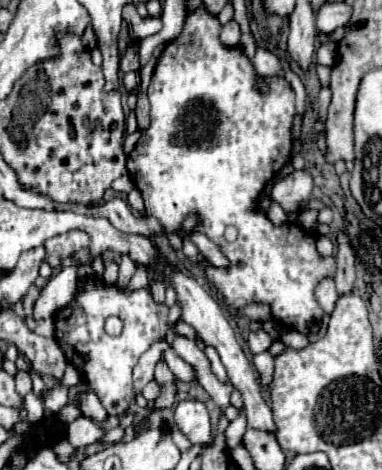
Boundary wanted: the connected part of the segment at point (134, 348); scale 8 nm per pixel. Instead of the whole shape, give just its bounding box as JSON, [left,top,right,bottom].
[55,277,169,417]

